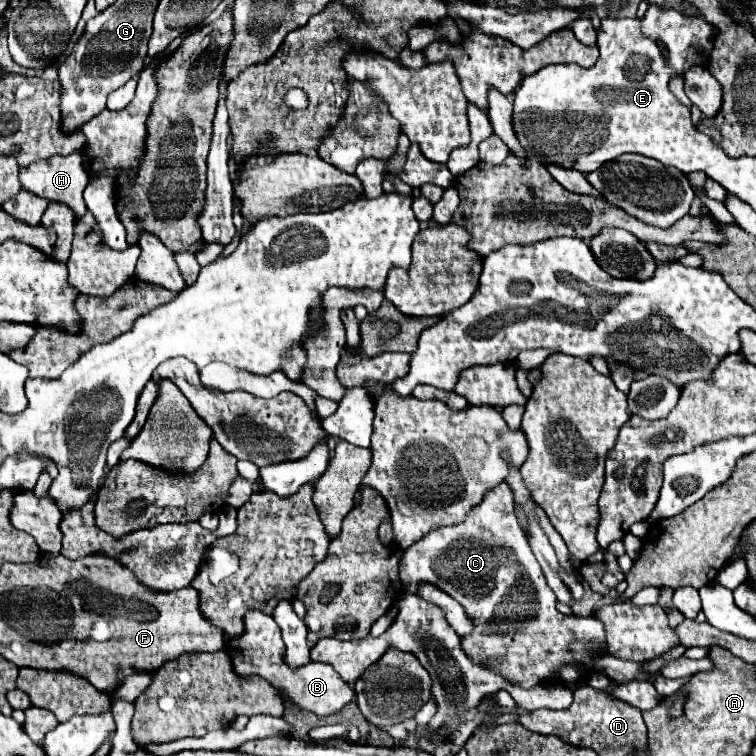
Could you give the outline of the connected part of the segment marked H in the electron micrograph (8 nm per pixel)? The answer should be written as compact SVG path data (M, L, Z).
M72 153L72 155L54 155L46 161L36 161L34 165L28 165L26 169L20 169L20 183L26 191L44 197L48 201L62 201L66 205L70 205L76 213L76 217L82 217L86 213L86 203L82 199L82 191L88 183L86 171L82 169L82 155L80 153Z

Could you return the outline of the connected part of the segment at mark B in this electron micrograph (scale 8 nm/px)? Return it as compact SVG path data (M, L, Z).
M250 609L244 617L244 627L246 629L244 629L242 637L226 643L226 649L230 651L230 657L234 663L234 671L238 675L266 677L278 689L278 693L286 695L294 705L308 709L308 711L316 713L318 717L338 713L344 705L348 705L354 699L354 689L346 681L342 681L342 677L338 677L338 673L334 671L332 665L312 661L304 667L290 671L286 667L286 663L280 659L284 645L282 645L278 623L270 615L264 615L262 611Z

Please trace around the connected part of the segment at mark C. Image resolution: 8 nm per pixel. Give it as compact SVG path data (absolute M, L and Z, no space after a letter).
M506 483L490 489L490 493L486 493L486 497L482 499L482 505L474 507L466 515L466 521L452 527L434 529L426 533L424 539L418 539L414 545L406 547L402 555L400 577L406 593L416 595L422 583L430 583L454 597L474 619L472 635L462 639L466 655L474 663L490 661L488 669L508 677L522 689L552 681L552 673L564 663L572 663L580 671L586 671L586 663L592 661L592 657L606 653L604 627L598 619L566 617L556 611L556 597L546 585L542 569L514 515L514 495Z

